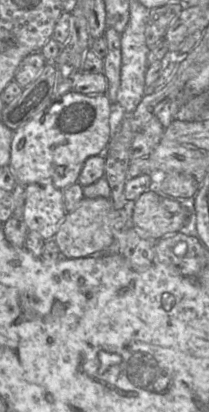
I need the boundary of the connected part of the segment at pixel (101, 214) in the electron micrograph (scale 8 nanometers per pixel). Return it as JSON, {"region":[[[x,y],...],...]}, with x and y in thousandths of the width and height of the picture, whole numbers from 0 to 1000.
{"region":[[[397,481],[349,512],[316,519],[254,578],[287,604],[292,621],[397,626],[498,614],[531,595],[550,568],[531,551],[531,517],[545,507],[526,481]]]}

